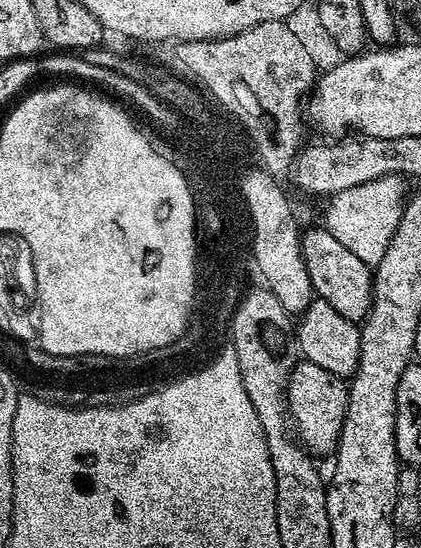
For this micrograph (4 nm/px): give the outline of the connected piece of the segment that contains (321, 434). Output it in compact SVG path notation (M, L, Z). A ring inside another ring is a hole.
M301 359L289 374L289 386L285 388L285 400L289 403L289 416L302 445L314 455L332 454L343 427L343 419L349 402L349 386L331 371L323 371L315 363Z

